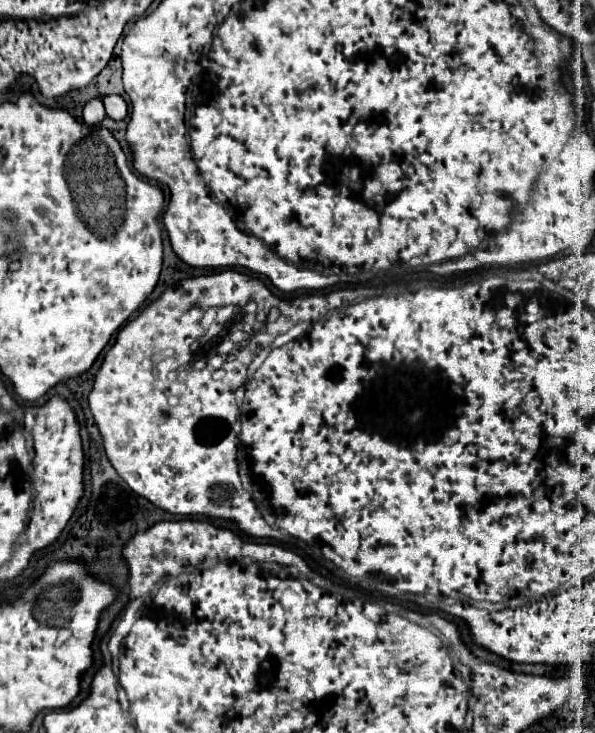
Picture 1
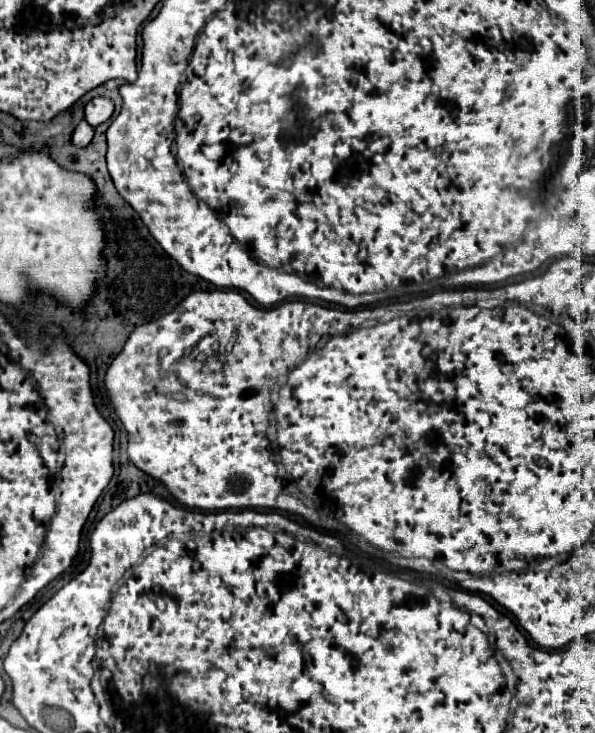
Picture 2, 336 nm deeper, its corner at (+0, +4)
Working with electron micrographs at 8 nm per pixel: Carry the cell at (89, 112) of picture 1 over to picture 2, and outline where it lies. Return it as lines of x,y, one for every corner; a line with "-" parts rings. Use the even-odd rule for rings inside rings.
82,119
82,121
78,123
78,127
74,129
74,133
72,133
74,145
76,145
76,147
86,147
86,145
90,145
92,137
94,137
94,127
92,127
86,119

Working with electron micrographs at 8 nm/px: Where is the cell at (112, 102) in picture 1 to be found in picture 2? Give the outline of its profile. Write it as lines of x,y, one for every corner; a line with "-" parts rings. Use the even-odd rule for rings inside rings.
96,97
92,101
86,103
86,111
84,111
84,119
92,125
98,127
104,121
108,121
114,113
114,101
106,99
106,97

